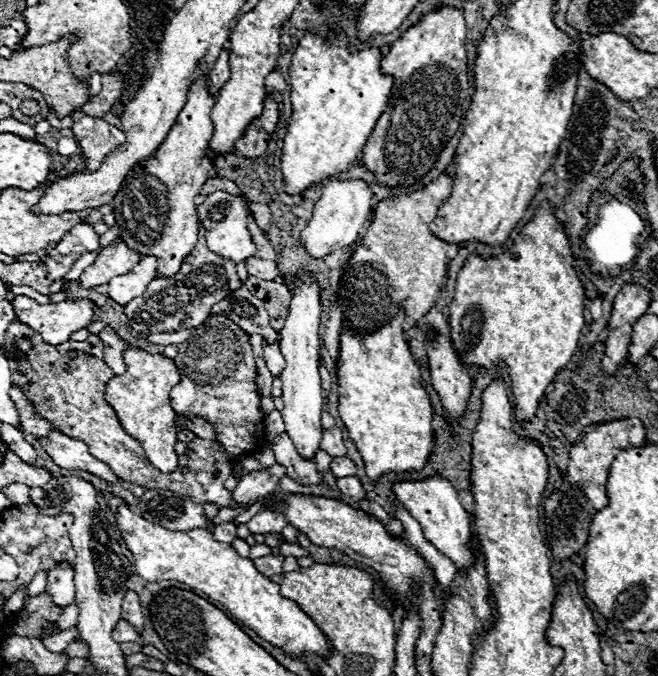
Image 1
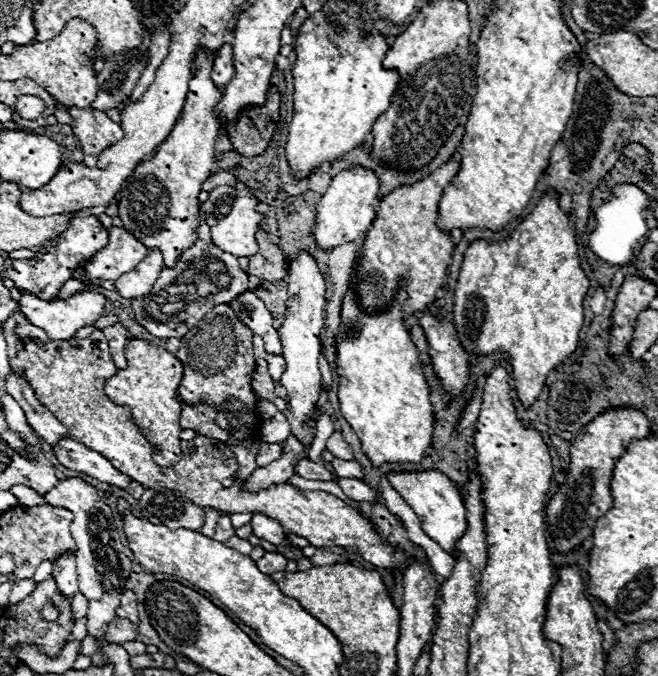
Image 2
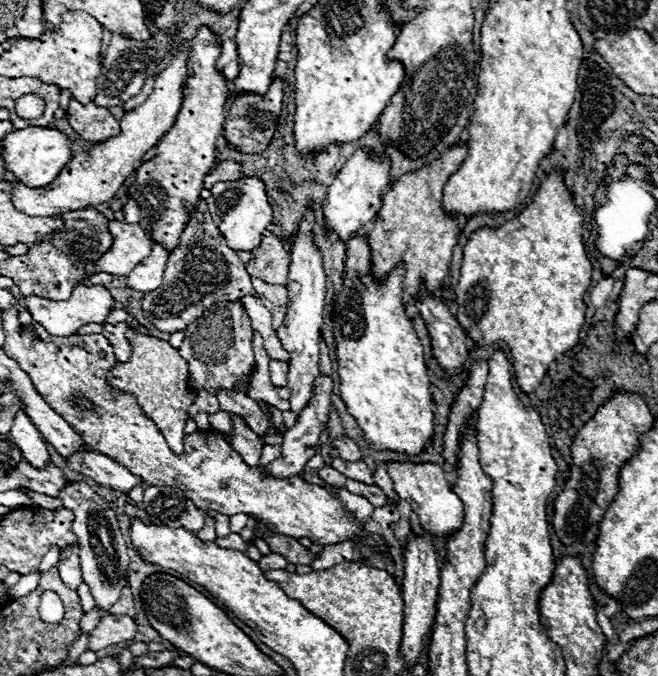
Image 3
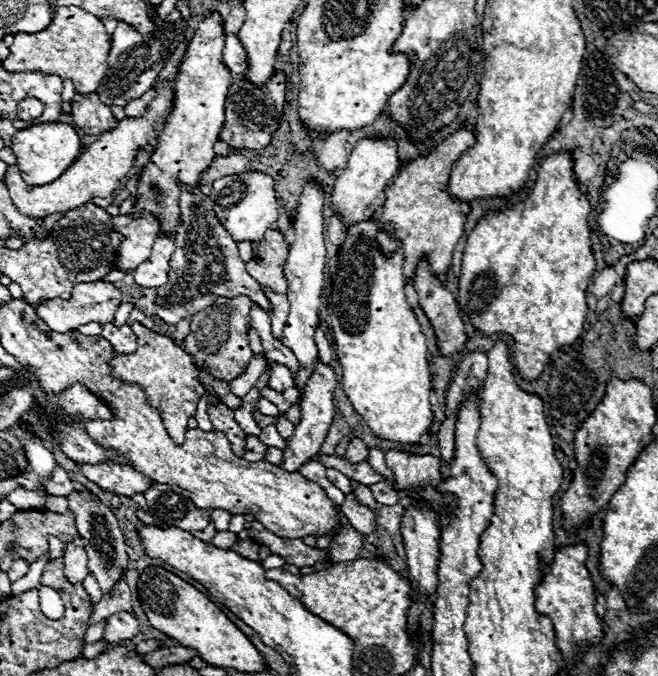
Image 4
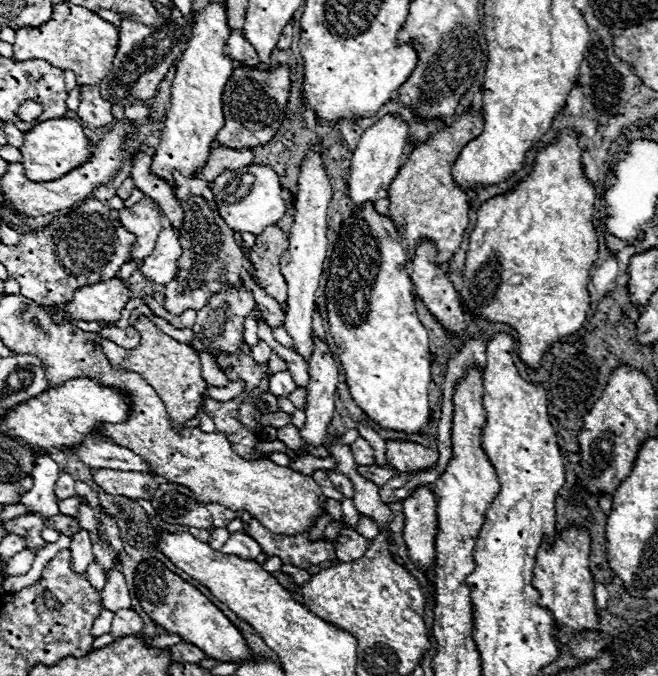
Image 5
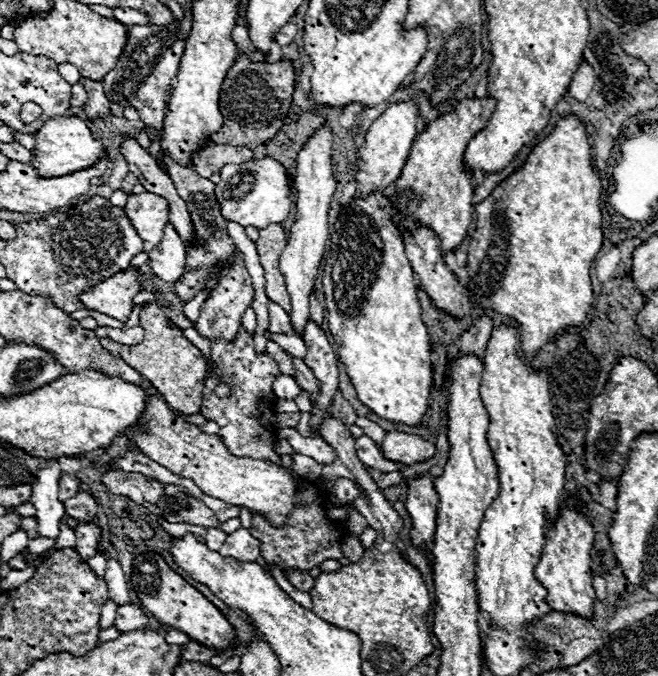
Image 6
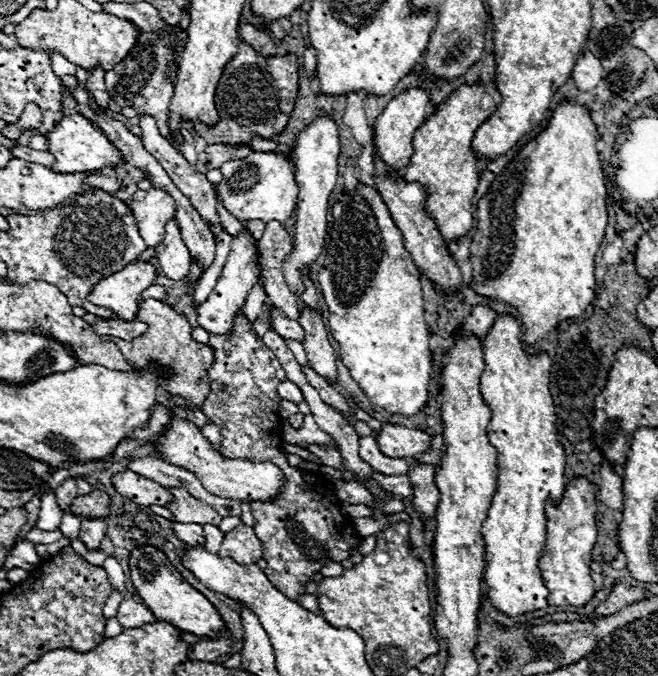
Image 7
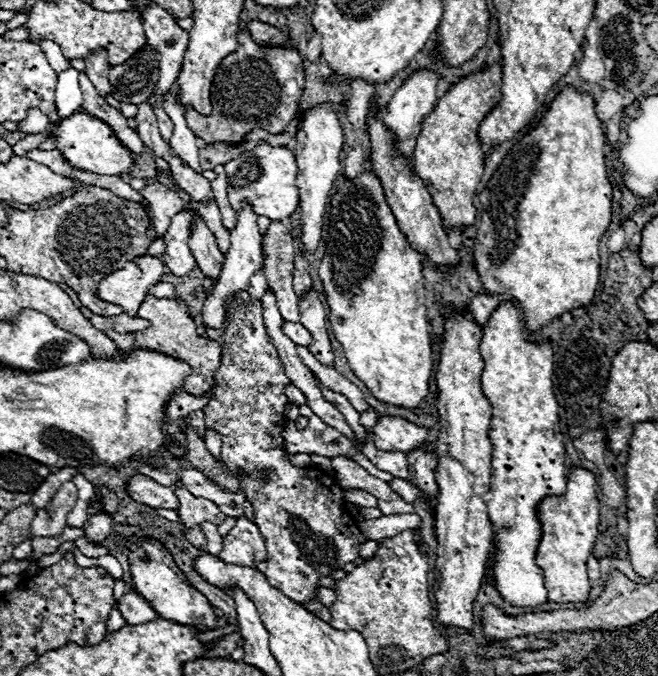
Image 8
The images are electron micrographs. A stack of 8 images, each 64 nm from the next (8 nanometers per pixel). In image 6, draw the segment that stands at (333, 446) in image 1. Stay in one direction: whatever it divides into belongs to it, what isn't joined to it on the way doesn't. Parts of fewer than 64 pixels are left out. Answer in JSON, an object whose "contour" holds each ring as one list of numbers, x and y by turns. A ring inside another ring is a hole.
{"contour":[[360,436,356,440,356,456,360,462,364,462,366,466,374,468,374,470,382,470,382,472,392,472,392,470,404,470,400,464,396,462,388,462,380,450,374,446,374,442,368,436]]}

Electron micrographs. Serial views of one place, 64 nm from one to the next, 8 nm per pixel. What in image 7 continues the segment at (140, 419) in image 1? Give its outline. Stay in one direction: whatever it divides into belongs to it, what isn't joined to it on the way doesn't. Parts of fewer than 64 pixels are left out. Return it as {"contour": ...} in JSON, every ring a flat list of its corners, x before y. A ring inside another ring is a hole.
{"contour":[[148,298,144,302,140,302,140,312,138,312,138,320,148,324,148,330,144,336,136,338,136,340,116,340,114,344,118,346,118,350,124,354,124,358,142,370,148,370,150,362,156,362,160,366,166,368,166,374,162,374,160,378,160,386,170,394,170,396,182,396,190,410,198,410,202,406,202,402,208,396,208,368,214,362,214,352,210,346,204,344,196,344,190,338,190,326,186,318,180,318,170,306,166,306,160,300]]}

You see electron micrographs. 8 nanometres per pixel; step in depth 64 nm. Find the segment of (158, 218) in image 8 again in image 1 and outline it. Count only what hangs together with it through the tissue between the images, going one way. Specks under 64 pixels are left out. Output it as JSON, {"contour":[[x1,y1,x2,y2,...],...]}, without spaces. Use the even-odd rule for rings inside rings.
{"contour":[[116,238,110,246,102,248,96,262,82,272,78,286,88,290,108,284,110,278,130,272,138,262,140,262,140,254,136,254,120,238]]}

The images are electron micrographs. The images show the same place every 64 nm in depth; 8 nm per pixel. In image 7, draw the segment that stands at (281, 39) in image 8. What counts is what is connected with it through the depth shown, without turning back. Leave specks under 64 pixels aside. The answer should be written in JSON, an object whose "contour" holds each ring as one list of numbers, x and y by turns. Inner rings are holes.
{"contour":[[240,24,238,34,240,34,240,40,248,42,258,54,272,56,276,52,276,44,272,42,272,34,268,30,256,28,252,24]]}

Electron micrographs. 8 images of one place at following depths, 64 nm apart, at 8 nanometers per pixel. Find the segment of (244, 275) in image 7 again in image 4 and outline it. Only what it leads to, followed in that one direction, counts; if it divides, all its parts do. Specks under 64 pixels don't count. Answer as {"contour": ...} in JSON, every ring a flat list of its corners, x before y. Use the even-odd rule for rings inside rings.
{"contour":[[248,296,218,298,212,306,194,314,194,318,190,322,190,332,188,332,182,348,188,350,188,354,192,354,192,360,196,362,198,370,206,368,214,378,224,380,224,382,232,382,246,370,246,366,252,358,252,350,248,346,250,304,252,304,252,300]]}

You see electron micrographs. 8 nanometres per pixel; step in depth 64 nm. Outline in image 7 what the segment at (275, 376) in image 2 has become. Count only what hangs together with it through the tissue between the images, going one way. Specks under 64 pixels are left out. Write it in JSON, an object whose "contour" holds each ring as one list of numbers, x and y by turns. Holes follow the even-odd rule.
{"contour":[[290,380,280,382,280,386,278,386,276,390,278,390,280,398,284,398,284,400,290,400,290,402,296,402,296,404,300,404,300,402,304,400,300,388,298,388,294,382,290,382]]}

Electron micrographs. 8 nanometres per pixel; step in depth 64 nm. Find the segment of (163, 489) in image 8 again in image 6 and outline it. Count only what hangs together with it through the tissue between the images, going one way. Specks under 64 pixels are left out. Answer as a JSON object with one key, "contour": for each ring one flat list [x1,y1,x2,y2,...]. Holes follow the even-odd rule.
{"contour":[[108,470,102,474,102,482,110,494,126,496,136,504,152,502,156,504,162,496,162,484,154,478,148,478,138,472,124,472,124,470]]}

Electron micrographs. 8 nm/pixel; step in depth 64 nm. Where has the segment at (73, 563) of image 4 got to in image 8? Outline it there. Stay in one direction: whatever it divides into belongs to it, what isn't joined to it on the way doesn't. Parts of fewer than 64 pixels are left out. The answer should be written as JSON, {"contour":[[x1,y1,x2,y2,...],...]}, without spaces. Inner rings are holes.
{"contour":[[94,514,88,516,88,520,84,522,84,536,96,544,106,540,110,530,112,530,112,518,108,514]]}

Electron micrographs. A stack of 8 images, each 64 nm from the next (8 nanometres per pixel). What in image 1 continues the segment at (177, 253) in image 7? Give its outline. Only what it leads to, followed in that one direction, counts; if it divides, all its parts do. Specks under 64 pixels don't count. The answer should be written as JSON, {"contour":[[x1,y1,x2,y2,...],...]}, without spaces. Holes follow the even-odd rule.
{"contour":[[144,256,132,272,128,274,122,274,120,278,112,278,108,282,108,298,112,298,116,304,124,306,128,304,132,298,136,296,142,296,146,286,156,278,154,272,156,272,156,266,158,266,158,260,152,258,152,256]]}

